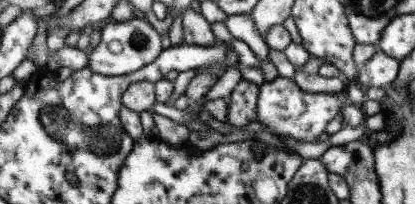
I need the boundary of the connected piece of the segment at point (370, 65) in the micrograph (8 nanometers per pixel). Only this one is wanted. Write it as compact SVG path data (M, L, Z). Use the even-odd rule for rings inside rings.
M376 48L375 53L358 67L354 81L364 89L371 86L386 87L396 78L399 63Z

